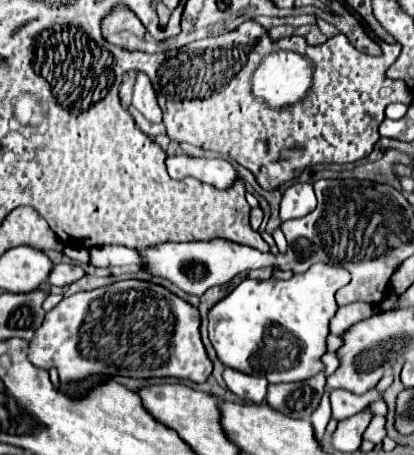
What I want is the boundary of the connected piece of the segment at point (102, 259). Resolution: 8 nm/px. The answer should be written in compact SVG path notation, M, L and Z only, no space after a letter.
M113 245L113 247L93 247L89 249L89 265L93 267L125 267L125 265L137 265L143 269L143 259L137 251Z

